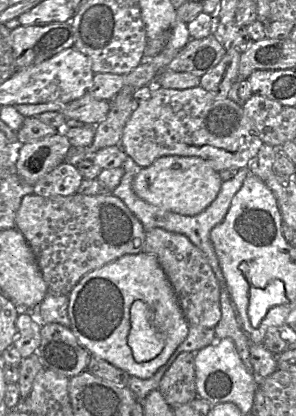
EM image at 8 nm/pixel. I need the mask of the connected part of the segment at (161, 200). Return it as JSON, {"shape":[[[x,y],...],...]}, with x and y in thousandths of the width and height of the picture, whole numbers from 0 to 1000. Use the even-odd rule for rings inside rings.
{"shape":[[[547,375],[510,397],[476,401],[449,435],[449,457],[486,483],[615,517],[655,519],[689,507],[733,474],[750,430],[682,380]]]}

